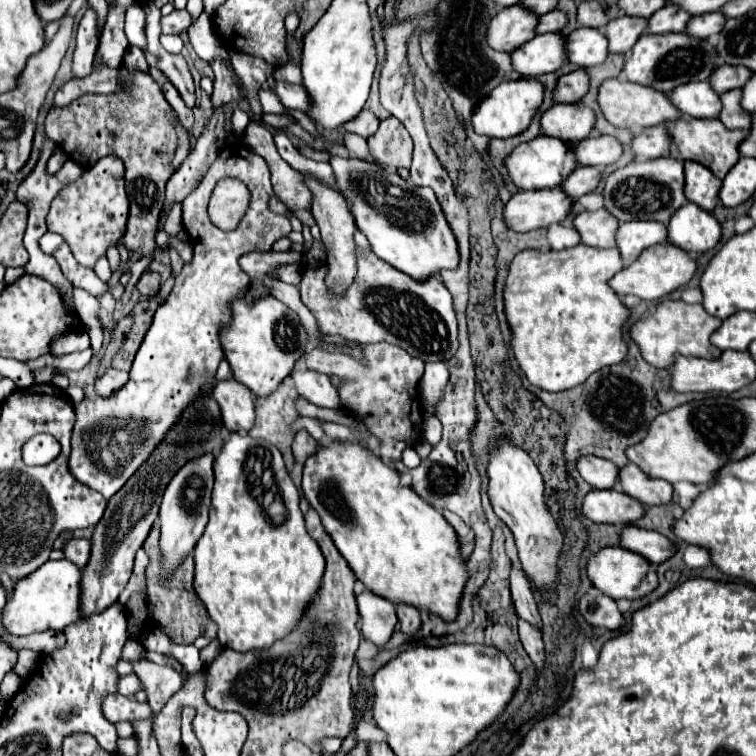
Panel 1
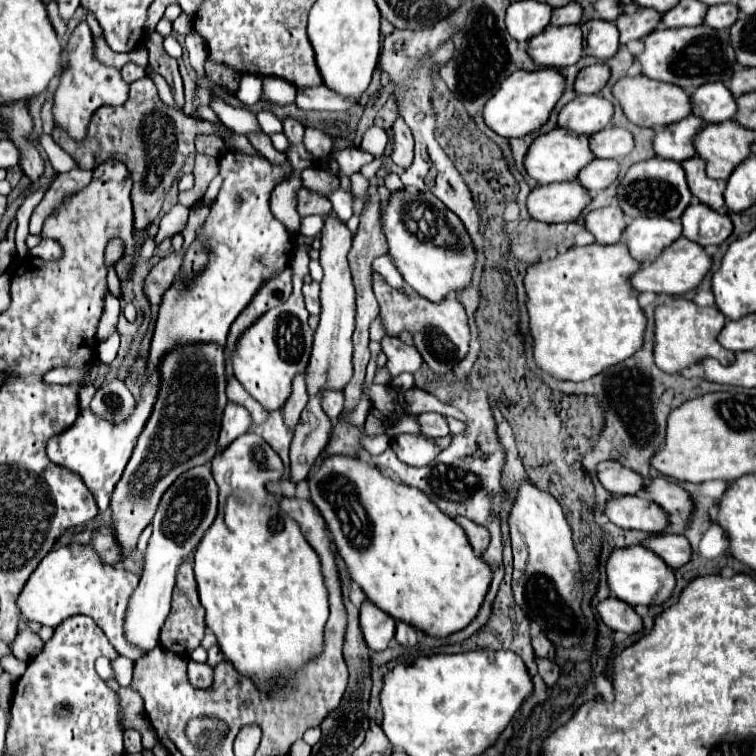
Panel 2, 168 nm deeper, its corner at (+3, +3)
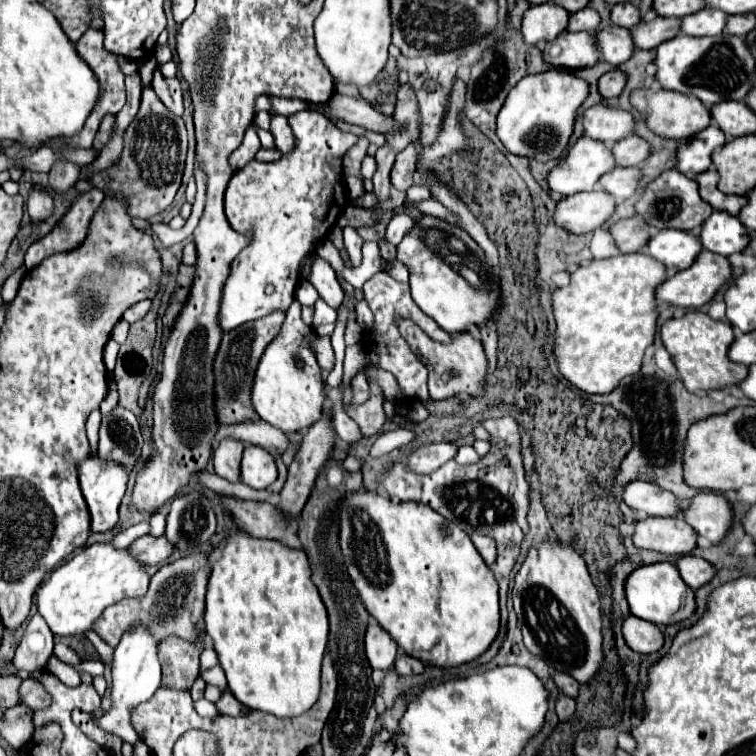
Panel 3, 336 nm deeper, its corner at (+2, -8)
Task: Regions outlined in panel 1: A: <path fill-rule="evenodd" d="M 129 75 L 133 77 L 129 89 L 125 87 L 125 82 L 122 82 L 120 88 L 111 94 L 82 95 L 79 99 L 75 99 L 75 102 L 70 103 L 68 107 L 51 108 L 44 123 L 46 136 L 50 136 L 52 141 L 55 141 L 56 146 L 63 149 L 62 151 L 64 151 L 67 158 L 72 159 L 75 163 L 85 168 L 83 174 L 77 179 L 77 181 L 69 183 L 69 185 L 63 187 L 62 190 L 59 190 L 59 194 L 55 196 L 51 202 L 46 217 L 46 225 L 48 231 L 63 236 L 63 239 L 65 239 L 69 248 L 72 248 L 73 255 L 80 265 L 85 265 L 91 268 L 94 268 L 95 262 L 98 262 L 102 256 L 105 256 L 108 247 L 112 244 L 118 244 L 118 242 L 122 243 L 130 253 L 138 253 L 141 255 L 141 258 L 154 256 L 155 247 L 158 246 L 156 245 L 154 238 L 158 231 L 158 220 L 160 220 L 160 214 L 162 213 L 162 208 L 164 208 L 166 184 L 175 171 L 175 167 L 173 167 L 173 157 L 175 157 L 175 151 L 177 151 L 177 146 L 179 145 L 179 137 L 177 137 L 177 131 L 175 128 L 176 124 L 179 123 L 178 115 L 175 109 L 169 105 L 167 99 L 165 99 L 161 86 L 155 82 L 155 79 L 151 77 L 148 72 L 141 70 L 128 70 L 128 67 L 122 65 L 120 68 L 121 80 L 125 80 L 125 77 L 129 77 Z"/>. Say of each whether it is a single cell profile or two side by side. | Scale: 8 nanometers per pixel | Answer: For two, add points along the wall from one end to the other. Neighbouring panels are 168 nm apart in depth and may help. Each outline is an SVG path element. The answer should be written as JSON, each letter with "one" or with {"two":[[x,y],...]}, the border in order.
{"A":{"two":[[85,168],[108,154],[114,154],[123,164],[129,208],[120,241]]}}

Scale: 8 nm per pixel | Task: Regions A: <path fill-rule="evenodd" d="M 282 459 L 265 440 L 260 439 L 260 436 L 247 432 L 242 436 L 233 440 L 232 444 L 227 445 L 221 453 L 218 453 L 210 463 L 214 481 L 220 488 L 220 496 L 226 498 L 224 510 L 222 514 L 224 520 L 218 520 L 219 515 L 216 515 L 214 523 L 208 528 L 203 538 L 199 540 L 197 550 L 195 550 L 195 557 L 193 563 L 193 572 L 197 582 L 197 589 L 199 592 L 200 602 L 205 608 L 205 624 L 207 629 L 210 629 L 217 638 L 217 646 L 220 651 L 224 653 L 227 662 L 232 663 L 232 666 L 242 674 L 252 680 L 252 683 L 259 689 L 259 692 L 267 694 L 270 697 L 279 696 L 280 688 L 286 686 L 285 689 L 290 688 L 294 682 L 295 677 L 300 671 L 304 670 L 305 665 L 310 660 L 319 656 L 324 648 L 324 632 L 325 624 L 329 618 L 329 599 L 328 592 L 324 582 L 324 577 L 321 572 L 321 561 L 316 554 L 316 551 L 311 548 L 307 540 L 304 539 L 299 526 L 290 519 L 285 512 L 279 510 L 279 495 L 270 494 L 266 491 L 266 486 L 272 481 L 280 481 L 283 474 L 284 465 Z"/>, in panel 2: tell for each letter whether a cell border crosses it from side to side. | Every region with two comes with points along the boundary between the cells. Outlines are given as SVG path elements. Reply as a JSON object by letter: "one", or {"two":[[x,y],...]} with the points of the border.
{"A":"one"}

